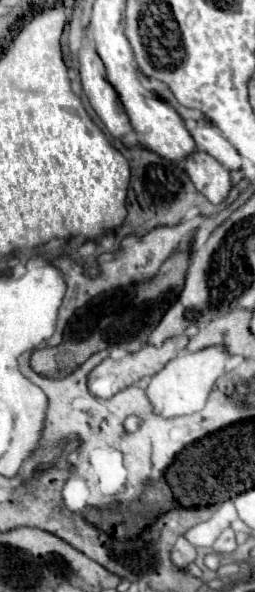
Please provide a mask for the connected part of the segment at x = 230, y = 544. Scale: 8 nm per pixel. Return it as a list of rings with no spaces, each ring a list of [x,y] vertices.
[[[226,528],[212,546],[212,550],[218,554],[232,554],[236,548],[238,548],[238,542],[236,542],[236,534],[232,528]]]

